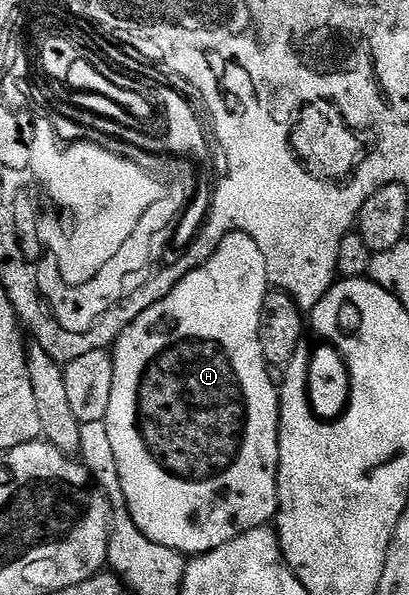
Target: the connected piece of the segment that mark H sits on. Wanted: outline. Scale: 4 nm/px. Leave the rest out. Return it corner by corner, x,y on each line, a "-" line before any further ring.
232,229
225,236
225,240
221,240
219,246
212,249
209,260
201,263
197,269
186,274
177,285
169,291
157,304
153,304
153,308
149,308
145,312
141,312
141,316
137,316
137,320
133,320
133,324
129,324
129,328
125,328
122,334
115,339
113,347
113,384
110,393
107,417
107,431
109,432
109,444
113,444
113,456
117,456
117,468
121,476
121,488
125,492
125,500
127,501
127,511
131,514
131,519
137,524
137,528
141,528
141,532
145,532
145,536
149,536
149,540
153,540
157,544
161,544
165,548
175,550
178,554
184,556
198,556
205,552
213,552
213,548
221,548
221,544
229,544
229,540
233,540
237,536
241,536
245,532
249,532
258,526
268,525
279,513
279,493
277,492
277,472
279,471
279,396
280,391
277,389
277,382
271,379
272,371
269,369
265,356
261,352
261,336
259,329
261,328
261,304
265,300
265,296
269,293
269,283
267,281
267,269
265,268
265,256
261,256
261,248
257,248
257,240
253,240
253,236
249,236
245,230

